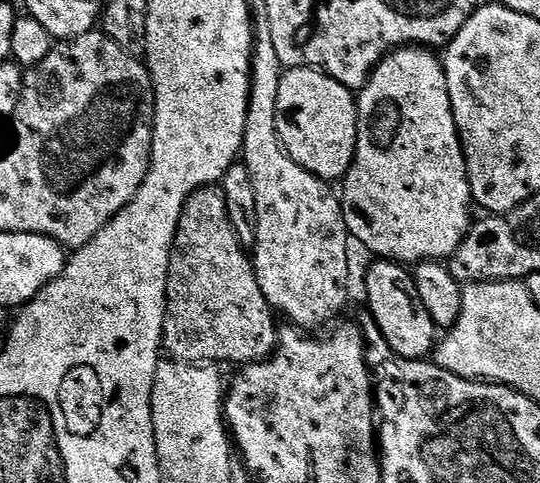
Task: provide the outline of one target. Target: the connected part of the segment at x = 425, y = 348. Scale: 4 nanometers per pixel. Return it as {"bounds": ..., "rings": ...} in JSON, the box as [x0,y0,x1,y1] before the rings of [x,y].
{"bounds":[366,261,436,359],"rings":[[[374,261],[366,271],[366,299],[384,341],[399,359],[426,359],[435,350],[436,328],[428,309],[418,300],[413,274],[403,264]]]}

